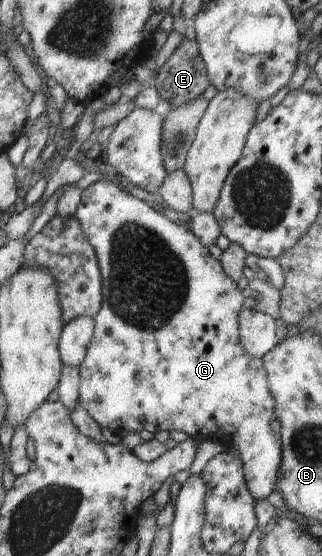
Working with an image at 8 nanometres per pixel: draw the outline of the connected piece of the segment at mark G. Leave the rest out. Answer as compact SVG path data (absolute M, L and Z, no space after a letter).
M101 179L94 182L83 190L81 204L74 217L80 222L84 235L88 238L90 245L94 248L97 256L99 270L102 276L102 303L101 308L94 322L94 333L92 341L88 346L86 357L79 367L79 405L88 412L88 416L100 426L100 429L108 428L116 435L124 435L130 432L141 432L145 430L156 434L159 430L180 431L188 435L196 442L210 437L210 422L218 422L218 438L224 438L232 449L238 450L240 458L244 462L244 480L246 487L253 498L258 500L266 499L276 490L276 484L280 480L280 468L282 468L282 442L280 435L271 431L270 423L275 418L274 398L269 390L267 373L260 358L252 358L244 352L240 346L239 338L239 313L248 304L247 292L240 289L240 285L232 282L220 265L219 260L212 256L209 250L202 245L202 242L180 224L174 224L157 212L155 207L149 206L146 201L132 196L127 190L119 187L114 182Z

